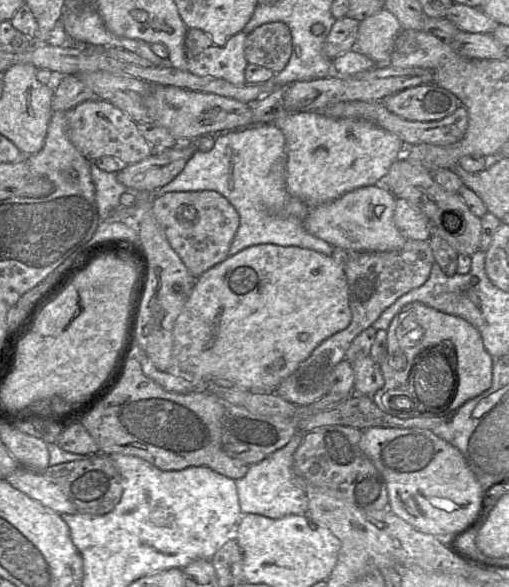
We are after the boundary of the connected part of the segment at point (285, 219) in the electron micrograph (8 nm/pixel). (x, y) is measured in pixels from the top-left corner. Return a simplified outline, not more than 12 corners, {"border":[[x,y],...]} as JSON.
{"border":[[269,123],[217,134],[148,193],[216,191],[240,216],[229,256],[255,245],[331,256],[286,189]]}

